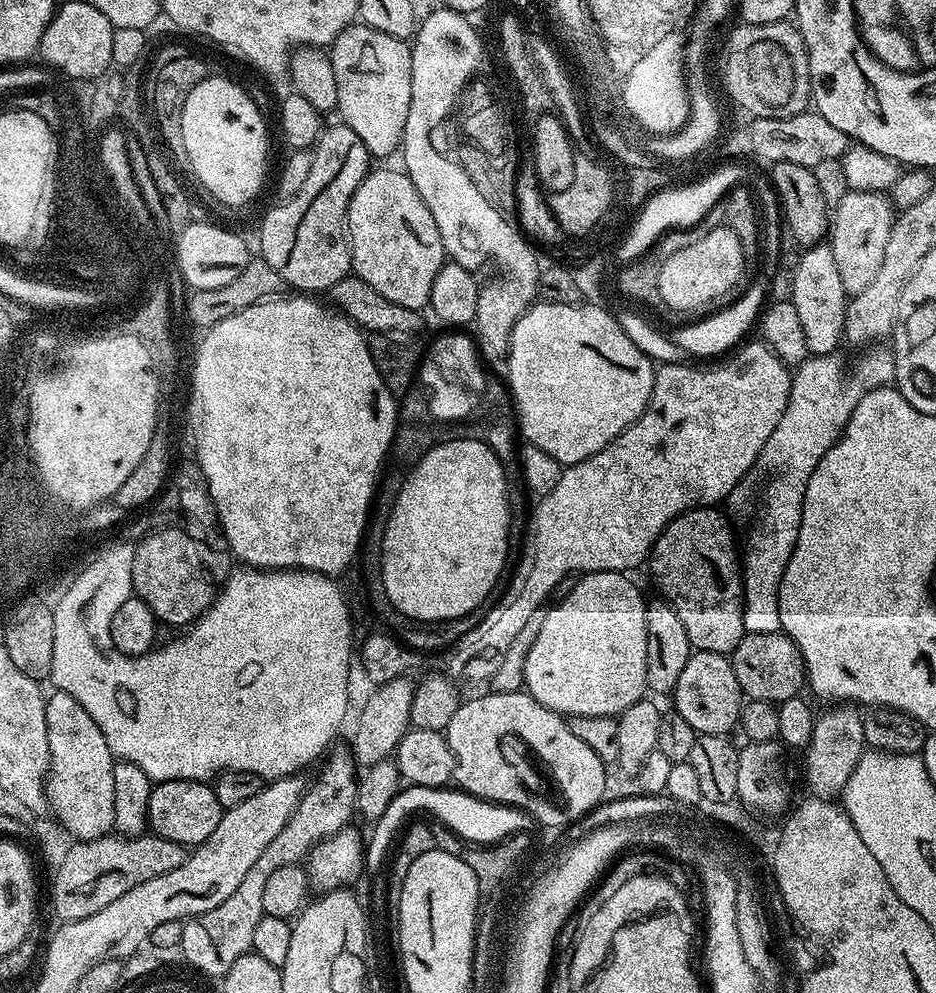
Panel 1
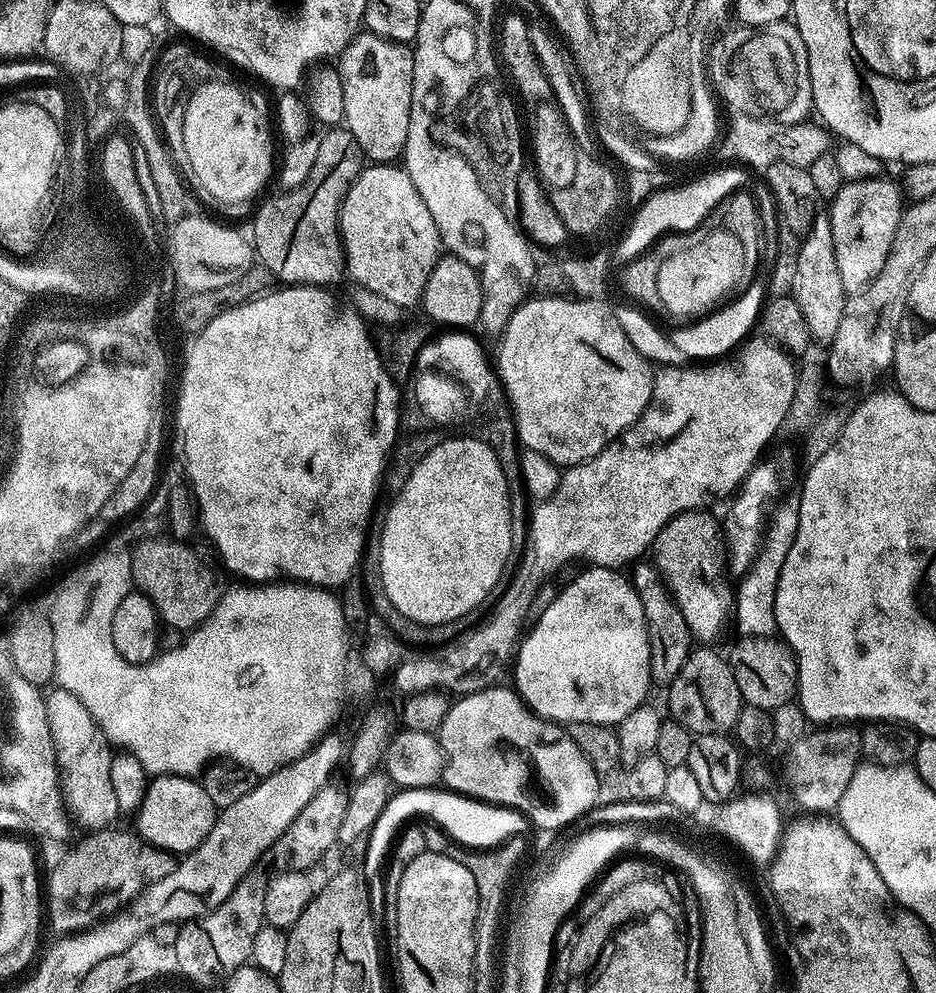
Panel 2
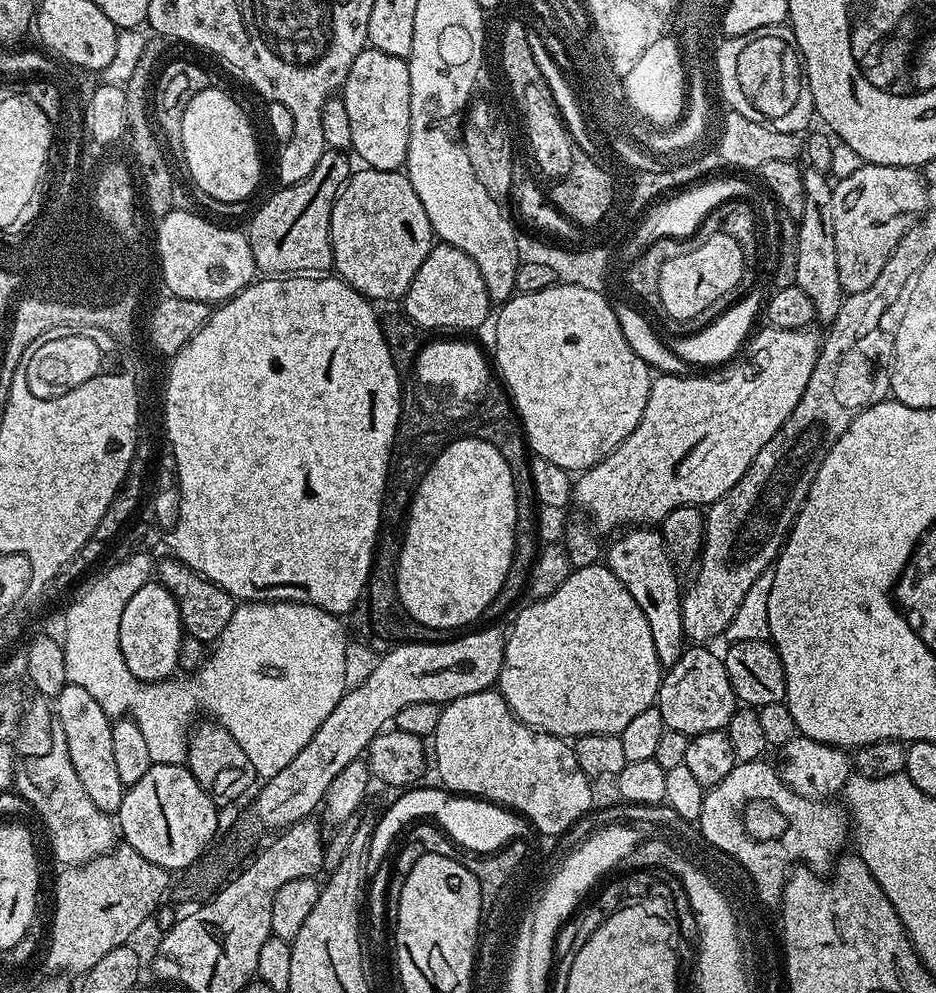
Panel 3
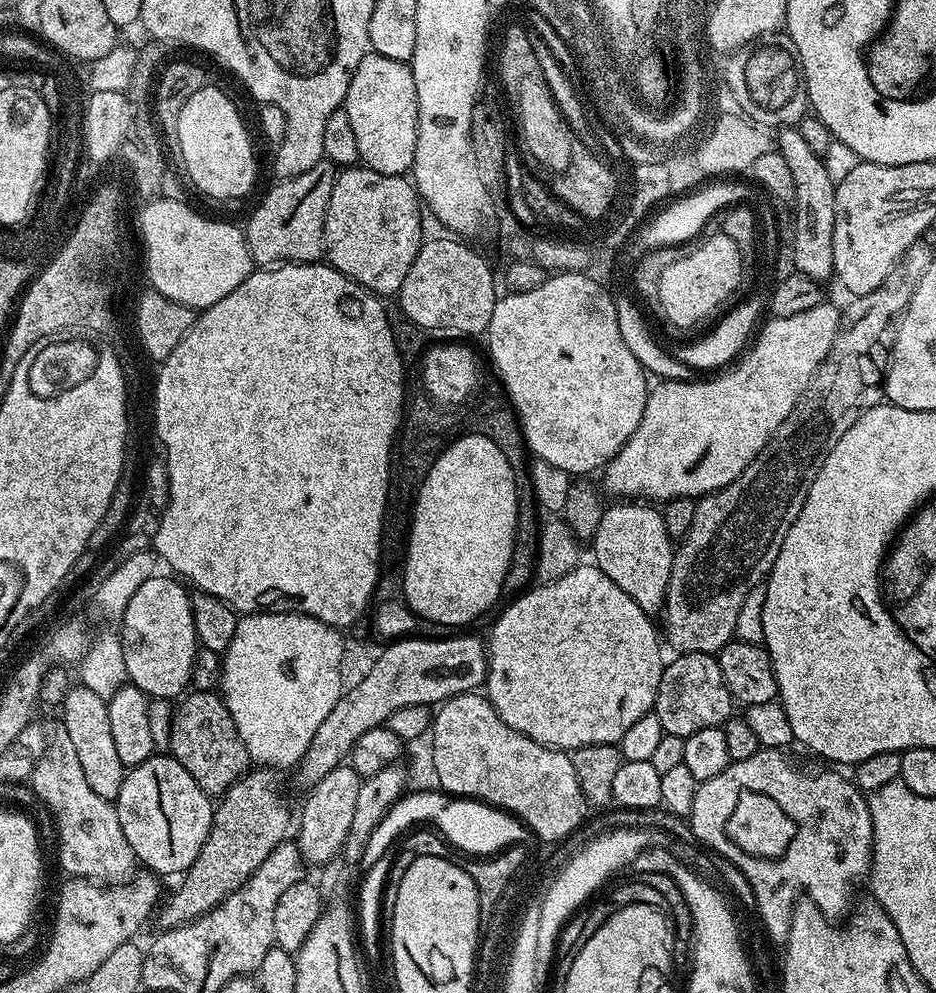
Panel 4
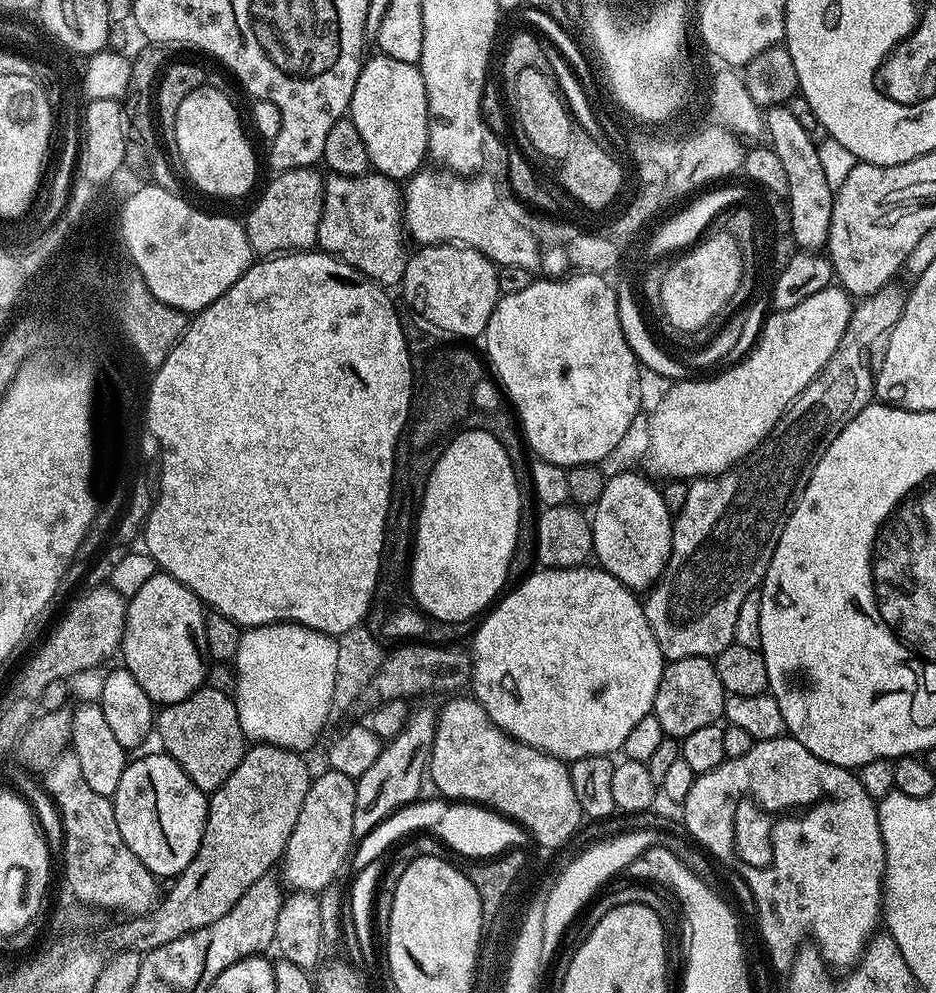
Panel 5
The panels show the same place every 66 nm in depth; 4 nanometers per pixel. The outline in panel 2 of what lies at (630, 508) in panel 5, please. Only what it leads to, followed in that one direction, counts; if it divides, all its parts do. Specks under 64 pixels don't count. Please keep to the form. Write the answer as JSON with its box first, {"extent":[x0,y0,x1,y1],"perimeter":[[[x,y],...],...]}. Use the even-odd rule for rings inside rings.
{"extent":[630,562,694,686],"perimeter":[[[636,562],[631,565],[630,579],[634,590],[638,594],[638,598],[642,598],[642,610],[646,618],[646,626],[648,627],[648,641],[650,642],[650,670],[652,671],[652,679],[657,685],[667,686],[671,684],[672,679],[678,674],[678,670],[682,670],[683,663],[692,652],[694,647],[694,637],[690,626],[686,626],[686,618],[682,618],[682,610],[676,605],[676,599],[672,596],[672,591],[664,582],[660,569],[655,563],[640,564],[644,562]]]}

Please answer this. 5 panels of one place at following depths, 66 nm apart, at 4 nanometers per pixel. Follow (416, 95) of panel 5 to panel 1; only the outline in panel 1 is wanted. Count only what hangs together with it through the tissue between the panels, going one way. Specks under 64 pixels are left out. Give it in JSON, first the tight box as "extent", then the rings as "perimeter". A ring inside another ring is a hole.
{"extent":[330,22,412,157],"perimeter":[[[353,22],[348,25],[348,29],[340,35],[330,46],[330,57],[333,66],[334,79],[337,83],[338,100],[337,109],[339,119],[347,124],[350,130],[354,130],[354,134],[358,134],[358,138],[362,138],[362,146],[366,146],[369,157],[388,156],[392,151],[401,147],[404,139],[404,131],[406,130],[406,114],[410,114],[410,74],[412,73],[412,49],[405,41],[394,38],[390,34],[382,34],[378,30],[374,30],[370,26]]]}

